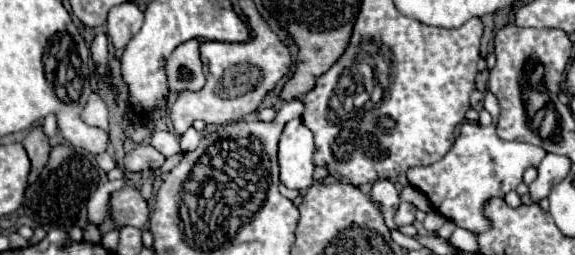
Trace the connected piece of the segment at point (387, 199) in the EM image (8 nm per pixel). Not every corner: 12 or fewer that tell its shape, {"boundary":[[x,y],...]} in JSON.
{"boundary":[[377,180],[371,200],[379,204],[385,224],[393,222],[401,200],[393,182]]}

